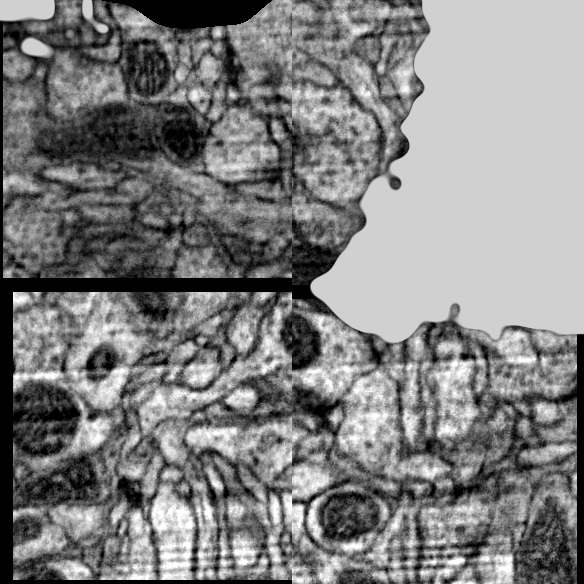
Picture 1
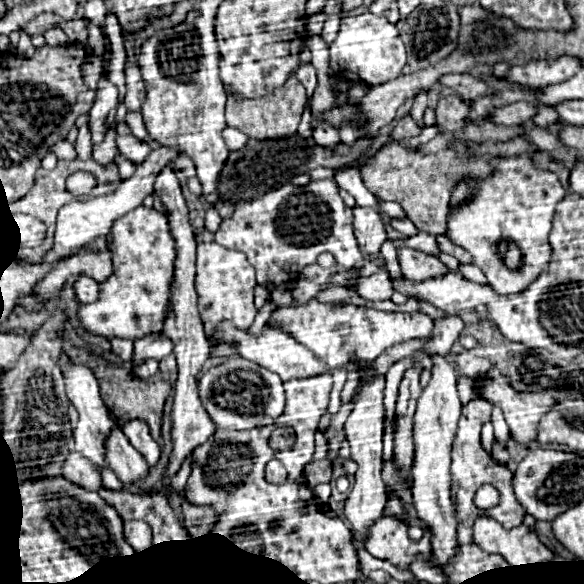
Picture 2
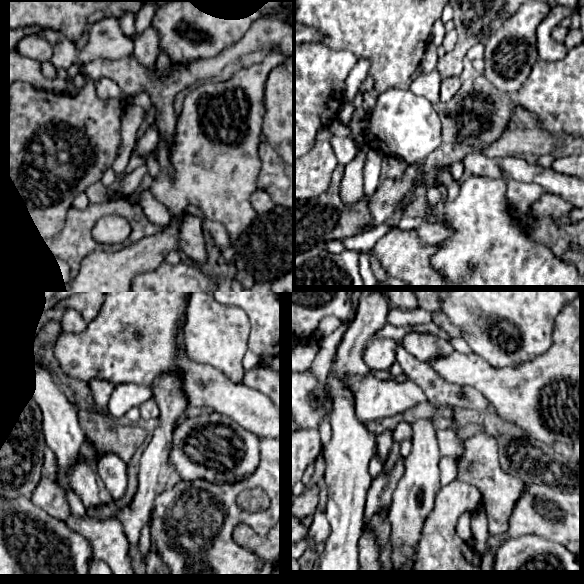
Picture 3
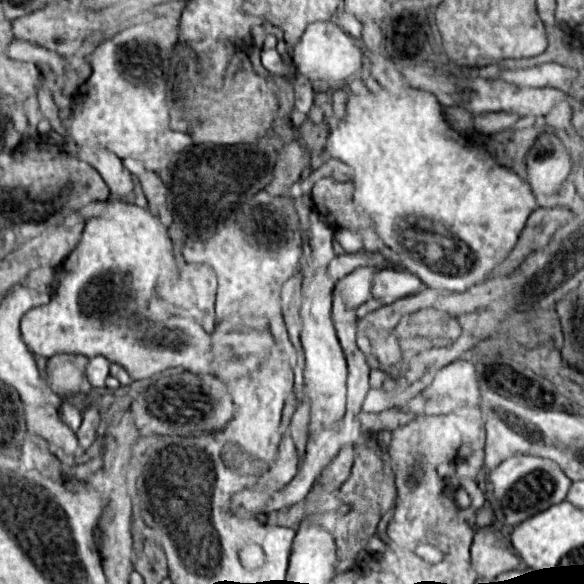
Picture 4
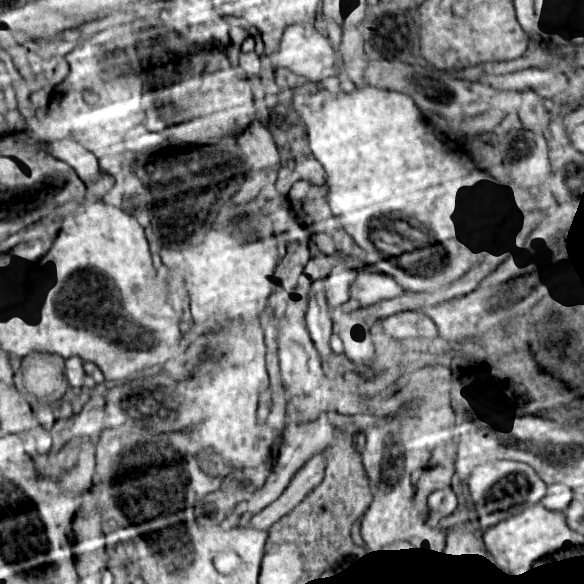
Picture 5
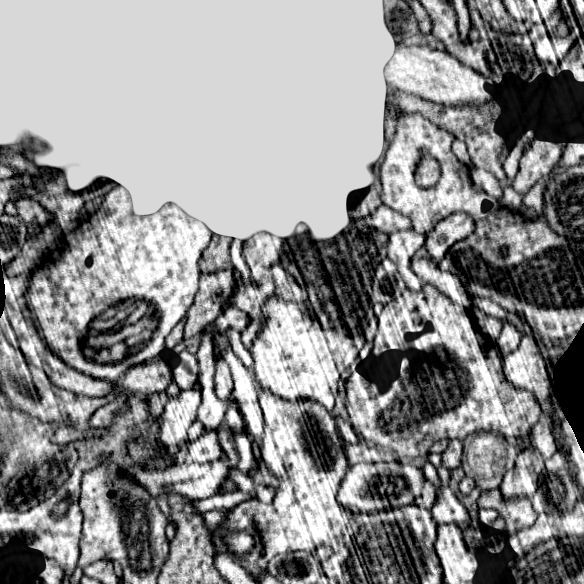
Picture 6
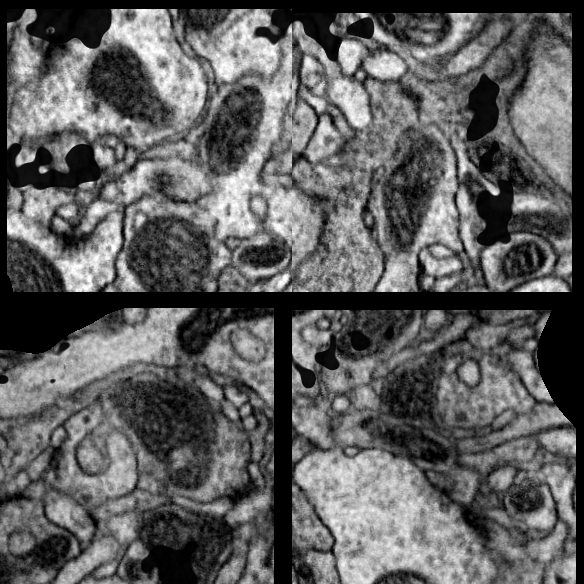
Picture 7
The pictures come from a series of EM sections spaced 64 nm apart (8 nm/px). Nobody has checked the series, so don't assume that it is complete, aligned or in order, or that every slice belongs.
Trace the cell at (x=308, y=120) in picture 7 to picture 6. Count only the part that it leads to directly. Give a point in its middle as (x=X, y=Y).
(x=244, y=443)

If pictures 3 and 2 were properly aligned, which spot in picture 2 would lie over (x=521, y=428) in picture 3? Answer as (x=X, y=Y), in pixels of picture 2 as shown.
(x=532, y=340)

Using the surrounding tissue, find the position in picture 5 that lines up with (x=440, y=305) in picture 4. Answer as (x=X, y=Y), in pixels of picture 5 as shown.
(x=416, y=308)

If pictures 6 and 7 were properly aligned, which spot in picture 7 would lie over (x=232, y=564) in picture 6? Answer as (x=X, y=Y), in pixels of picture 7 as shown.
(x=308, y=253)

